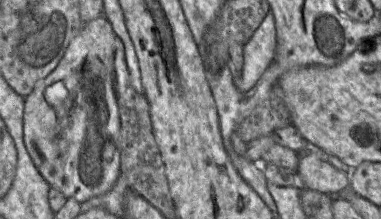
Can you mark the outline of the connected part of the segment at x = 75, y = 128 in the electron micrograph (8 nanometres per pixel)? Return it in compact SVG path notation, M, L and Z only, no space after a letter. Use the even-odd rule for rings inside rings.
M103 16L83 24L57 67L24 98L23 140L33 165L50 187L79 203L106 193L120 176L120 116L113 78L115 38Z

